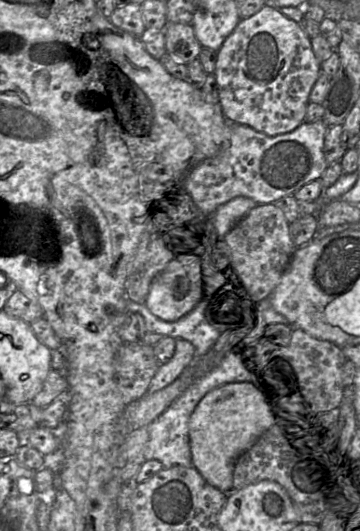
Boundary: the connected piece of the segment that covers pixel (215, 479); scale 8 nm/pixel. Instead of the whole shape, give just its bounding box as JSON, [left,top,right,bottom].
[189,385,275,493]

